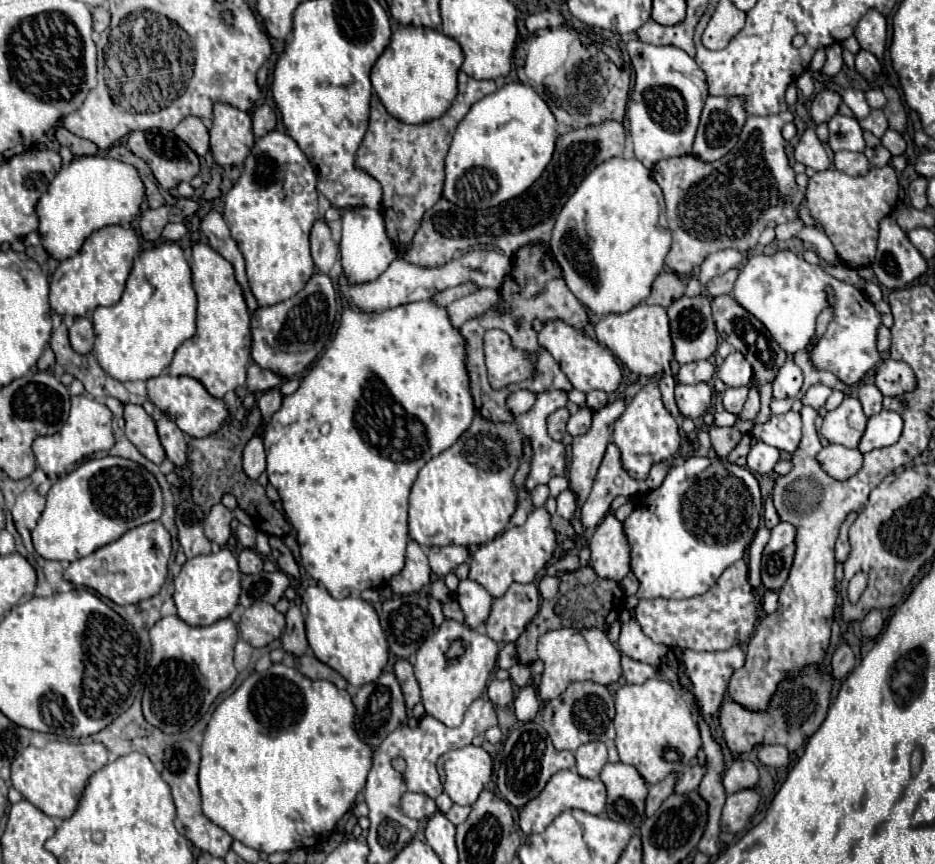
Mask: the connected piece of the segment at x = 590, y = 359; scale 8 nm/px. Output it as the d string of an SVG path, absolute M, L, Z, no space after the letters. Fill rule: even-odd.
M551 321L543 327L543 331L539 333L539 347L547 349L553 355L553 359L559 363L561 371L567 375L577 391L589 393L593 389L601 389L605 393L613 393L621 385L623 377L615 355L601 343L589 339L583 331L575 331L563 321Z

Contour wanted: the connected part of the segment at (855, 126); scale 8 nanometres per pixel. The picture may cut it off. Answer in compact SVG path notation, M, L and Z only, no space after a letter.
M835 115L829 121L829 141L831 151L863 151L865 141L861 135L861 127L855 117L847 115Z

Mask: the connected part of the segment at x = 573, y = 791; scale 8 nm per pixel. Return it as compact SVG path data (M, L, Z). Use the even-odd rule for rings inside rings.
M557 771L545 785L545 789L519 809L519 827L525 835L543 833L545 827L565 809L583 809L591 815L601 815L605 809L605 787L599 779L583 779L575 771Z

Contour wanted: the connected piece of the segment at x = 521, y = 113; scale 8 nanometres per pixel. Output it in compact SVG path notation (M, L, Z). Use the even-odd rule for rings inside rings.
M513 83L497 89L495 93L483 97L475 103L469 113L459 123L453 143L445 159L445 189L443 197L463 209L489 209L503 201L519 197L527 191L545 171L551 161L557 141L557 123L547 103L533 91L531 85Z

